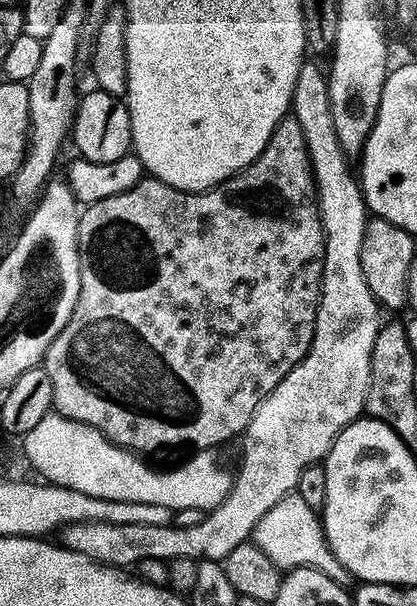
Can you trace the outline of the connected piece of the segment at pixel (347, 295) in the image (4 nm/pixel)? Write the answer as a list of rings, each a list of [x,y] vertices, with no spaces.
[[[307,60],[301,65],[299,78],[295,80],[295,90],[293,92],[293,105],[291,107],[291,116],[299,124],[299,128],[303,128],[303,140],[305,147],[309,153],[309,163],[313,169],[313,183],[317,186],[317,211],[321,214],[321,227],[325,233],[325,259],[323,260],[323,268],[321,269],[321,297],[317,300],[317,319],[315,320],[315,328],[313,329],[313,339],[311,340],[311,348],[307,352],[307,356],[303,359],[294,370],[288,374],[283,381],[277,385],[274,390],[267,395],[259,404],[259,408],[255,412],[255,416],[249,422],[246,428],[243,441],[245,447],[241,450],[241,467],[235,470],[233,479],[233,487],[229,490],[229,495],[218,504],[214,510],[208,511],[203,520],[203,524],[195,524],[191,528],[183,528],[176,524],[164,526],[163,524],[103,524],[102,522],[76,522],[70,526],[64,527],[63,545],[67,550],[74,550],[83,556],[93,559],[95,562],[101,562],[105,566],[115,566],[118,568],[133,568],[137,563],[143,560],[163,560],[170,562],[171,560],[179,560],[186,558],[187,560],[195,560],[198,562],[219,562],[224,563],[226,556],[233,549],[239,548],[239,544],[250,541],[253,537],[253,530],[259,524],[259,520],[264,514],[269,512],[271,508],[275,508],[275,504],[279,504],[279,500],[290,497],[297,489],[297,481],[300,474],[309,466],[316,466],[325,457],[329,455],[329,450],[333,447],[333,441],[339,436],[339,432],[343,432],[343,428],[350,426],[356,418],[365,414],[365,397],[369,391],[369,381],[371,380],[371,348],[375,344],[375,336],[381,330],[383,325],[382,311],[379,309],[379,303],[373,297],[371,288],[367,288],[367,280],[363,276],[363,264],[361,263],[361,248],[363,246],[363,236],[365,235],[365,224],[367,221],[367,207],[365,198],[361,195],[361,187],[358,179],[348,171],[349,168],[345,164],[347,156],[342,153],[339,148],[337,137],[335,136],[335,122],[331,120],[331,104],[329,103],[329,84],[323,70],[316,66],[316,61]]]

